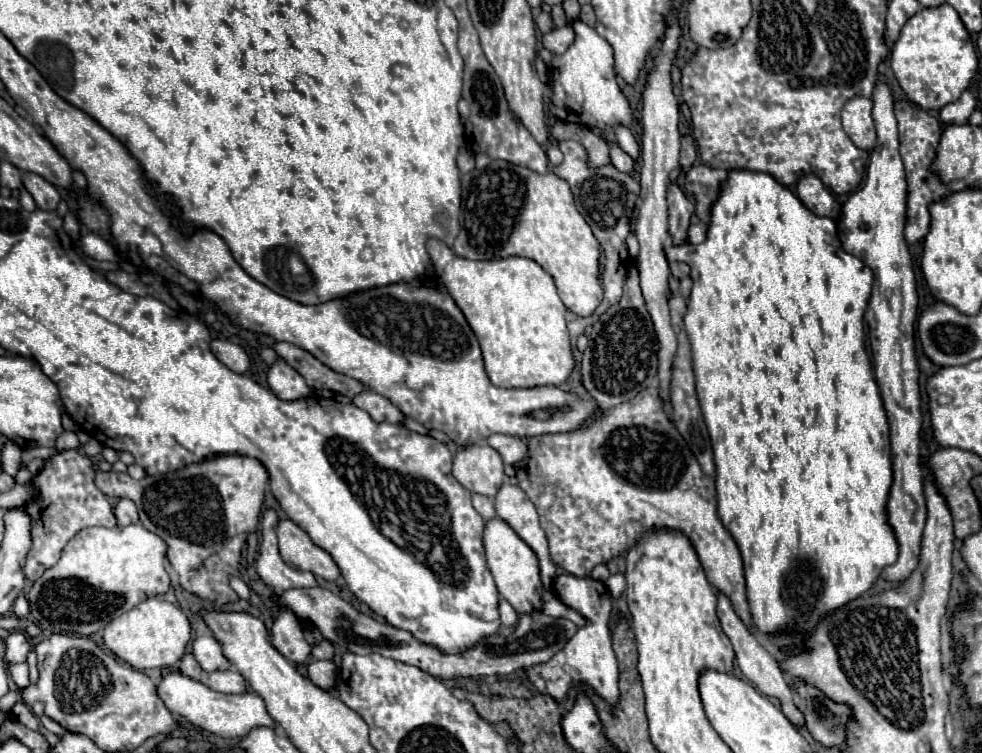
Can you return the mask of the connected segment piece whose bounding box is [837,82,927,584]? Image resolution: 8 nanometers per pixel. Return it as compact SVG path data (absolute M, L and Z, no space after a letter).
M877 84L873 90L873 120L877 126L877 146L871 152L869 168L865 186L849 196L849 200L843 204L843 214L837 224L837 236L843 248L847 248L849 254L861 258L865 264L871 266L875 274L873 292L869 298L869 306L865 312L865 322L869 326L869 334L877 340L871 342L873 350L873 366L875 366L875 380L881 390L883 406L889 420L891 430L891 460L893 460L893 486L889 492L887 502L887 514L889 524L895 530L897 542L899 542L899 560L893 566L887 566L881 576L889 582L905 582L911 572L919 566L919 554L921 554L921 538L927 518L925 508L925 496L923 496L923 466L921 466L921 410L919 410L919 368L915 358L915 318L917 318L917 284L915 274L911 266L911 256L907 250L907 242L903 236L905 228L905 196L907 196L907 182L905 182L905 168L899 154L899 136L897 136L897 120L893 114L893 96L885 84Z

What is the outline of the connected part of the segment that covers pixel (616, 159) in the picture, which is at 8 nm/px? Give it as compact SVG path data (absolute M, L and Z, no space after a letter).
M611 144L611 164L621 172L631 172L633 166L635 166L631 156L627 152L623 152L619 146L613 146L613 144Z

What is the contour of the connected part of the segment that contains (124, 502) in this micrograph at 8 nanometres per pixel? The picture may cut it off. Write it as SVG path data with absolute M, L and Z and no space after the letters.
M121 498L115 506L115 518L119 526L127 526L127 524L137 524L139 516L137 516L137 508L135 502L129 498Z

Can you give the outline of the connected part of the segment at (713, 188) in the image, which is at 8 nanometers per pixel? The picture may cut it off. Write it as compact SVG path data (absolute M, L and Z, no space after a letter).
M707 164L691 166L691 170L687 172L685 192L695 196L695 200L697 200L695 214L699 216L701 222L709 222L711 208L713 208L715 200L719 198L721 184L727 180L727 176L729 176L727 170L709 168Z

